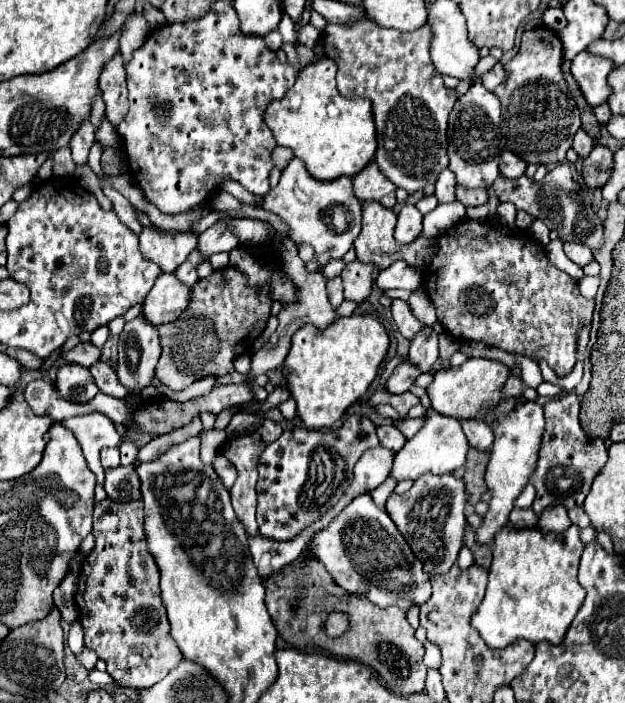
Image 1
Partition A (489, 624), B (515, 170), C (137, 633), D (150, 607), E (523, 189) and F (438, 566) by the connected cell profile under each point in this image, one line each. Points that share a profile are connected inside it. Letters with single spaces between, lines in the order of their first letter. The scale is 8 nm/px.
A
B
C D
E
F

